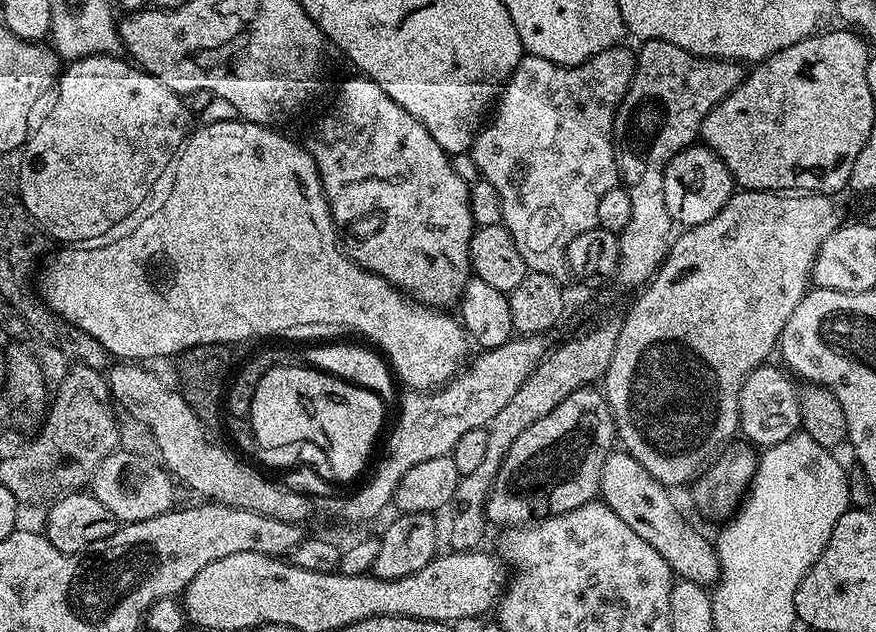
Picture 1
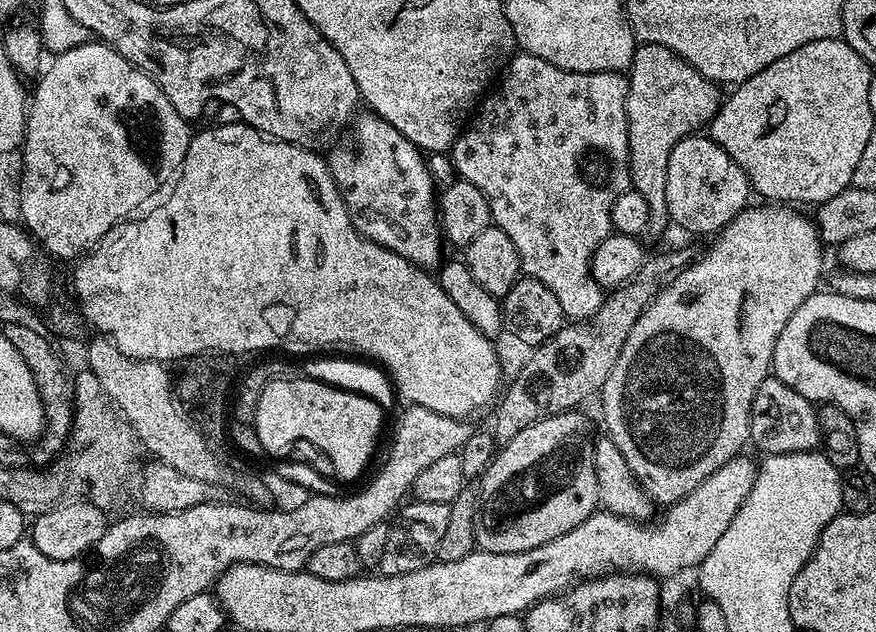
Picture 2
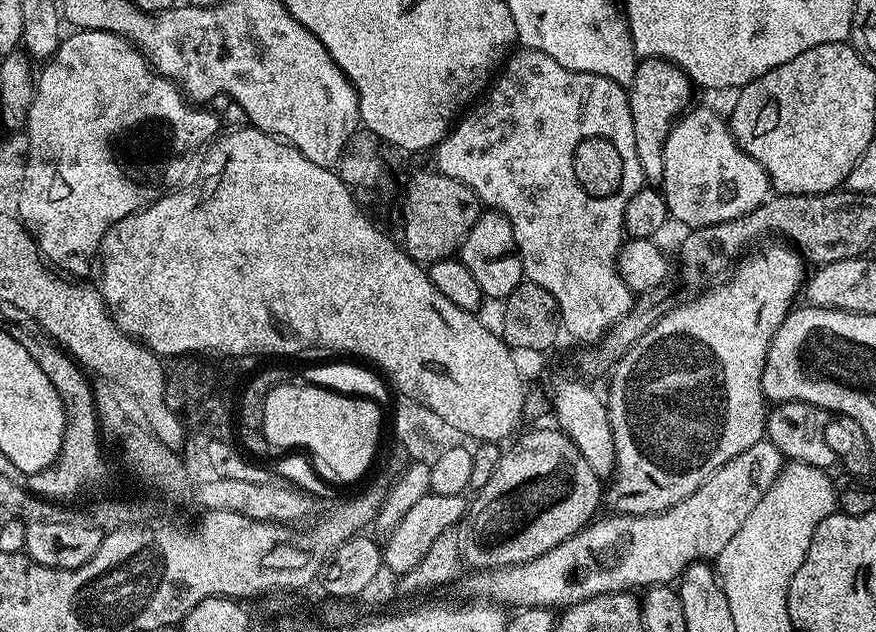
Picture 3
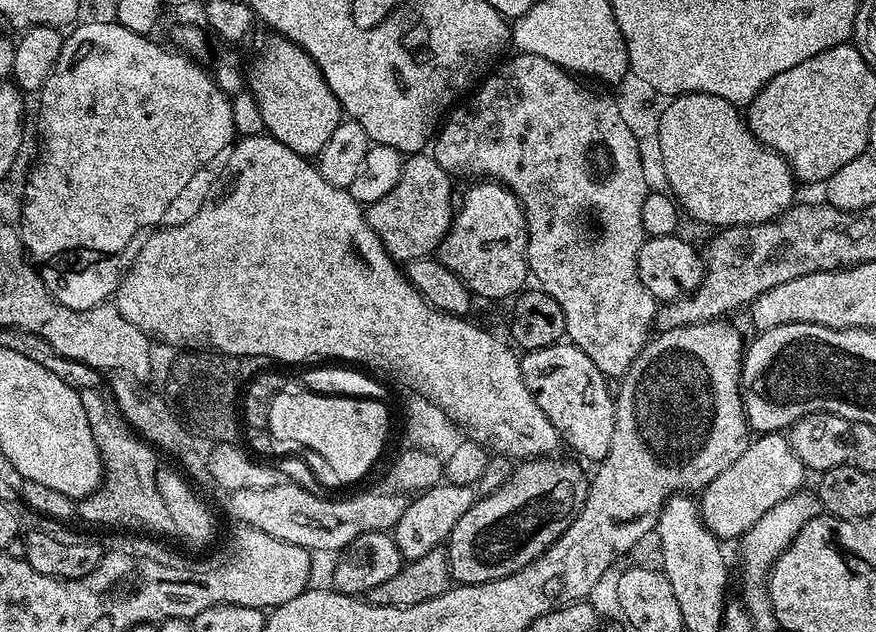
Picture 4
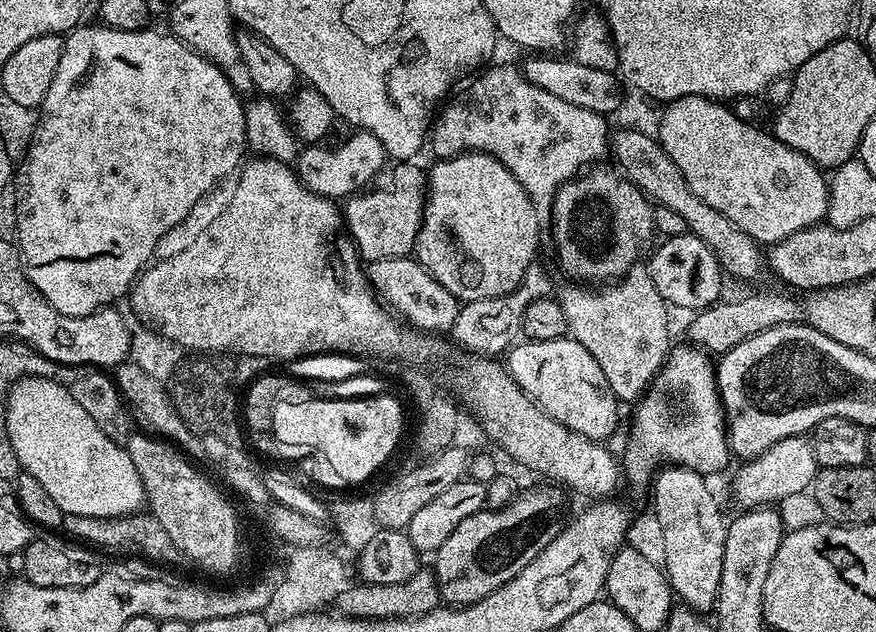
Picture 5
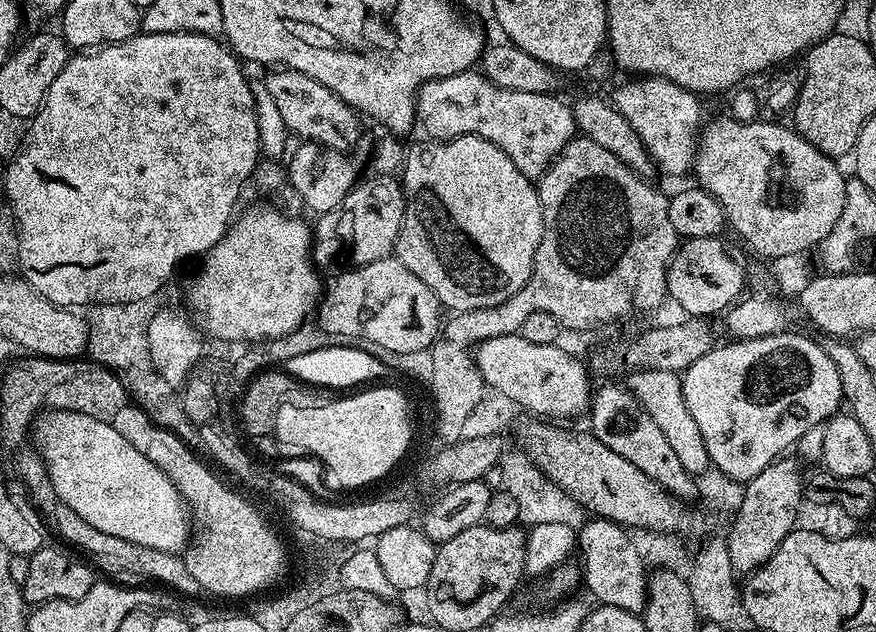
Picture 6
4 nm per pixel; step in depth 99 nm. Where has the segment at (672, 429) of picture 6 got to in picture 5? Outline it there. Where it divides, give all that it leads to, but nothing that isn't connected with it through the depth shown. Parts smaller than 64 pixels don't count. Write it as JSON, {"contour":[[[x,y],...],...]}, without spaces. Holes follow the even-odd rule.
{"contour":[[[636,264],[627,276],[611,286],[568,286],[558,292],[571,339],[576,340],[602,366],[606,382],[617,401],[635,402],[648,391],[664,358],[670,351],[668,344],[668,312],[662,294],[654,290],[647,267]]]}

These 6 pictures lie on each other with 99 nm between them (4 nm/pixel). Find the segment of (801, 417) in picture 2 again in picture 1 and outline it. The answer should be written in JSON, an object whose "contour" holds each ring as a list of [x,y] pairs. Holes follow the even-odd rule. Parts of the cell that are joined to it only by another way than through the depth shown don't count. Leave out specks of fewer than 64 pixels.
{"contour":[[[772,362],[758,365],[748,375],[746,382],[742,382],[738,394],[740,432],[749,445],[760,444],[761,449],[774,446],[778,442],[786,442],[786,438],[790,438],[802,428],[797,387],[793,387],[787,380],[789,377],[786,375],[785,369],[780,368],[775,368]]]}

